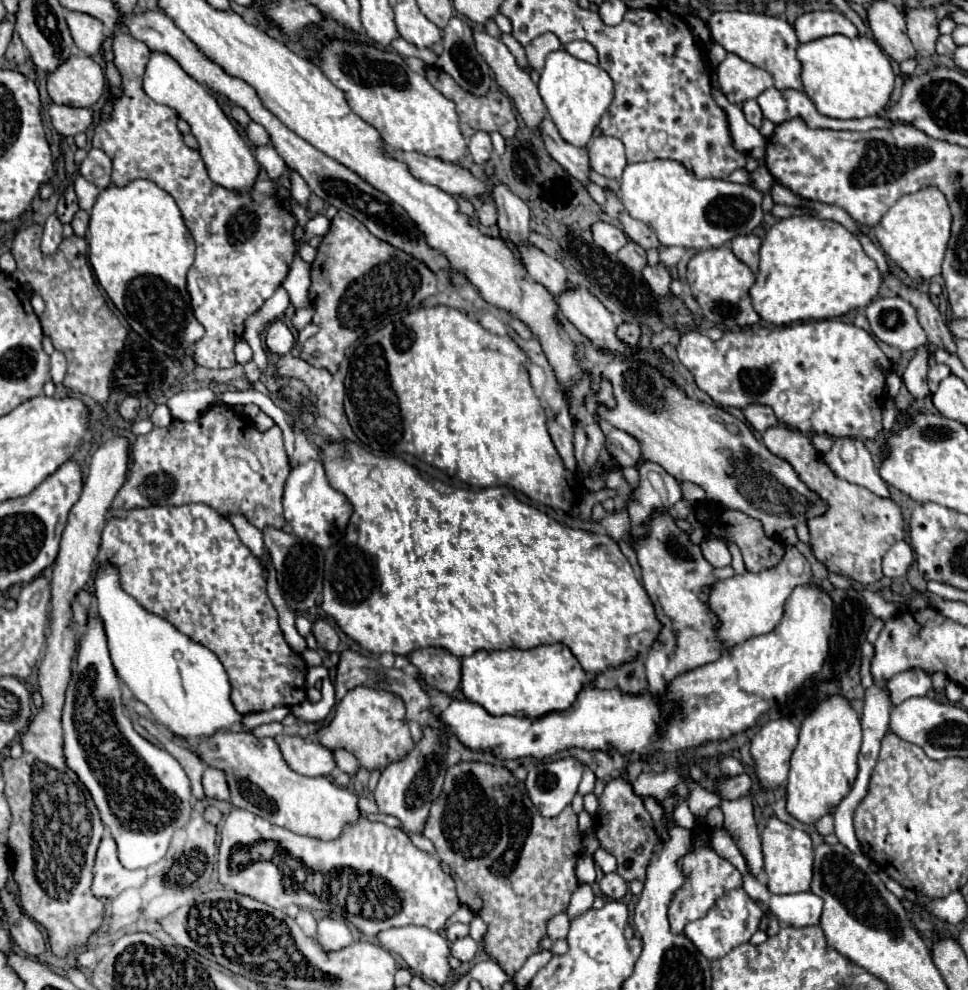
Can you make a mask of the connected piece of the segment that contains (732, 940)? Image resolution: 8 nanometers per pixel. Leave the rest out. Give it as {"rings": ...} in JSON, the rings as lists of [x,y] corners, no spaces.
{"rings":[[[736,888],[736,890],[728,890],[726,894],[722,894],[704,918],[688,922],[684,928],[684,934],[688,934],[688,938],[694,942],[694,946],[708,960],[716,960],[716,958],[726,956],[732,948],[748,942],[750,936],[758,930],[762,916],[764,916],[764,912],[758,906],[758,902],[754,902],[742,888]]]}

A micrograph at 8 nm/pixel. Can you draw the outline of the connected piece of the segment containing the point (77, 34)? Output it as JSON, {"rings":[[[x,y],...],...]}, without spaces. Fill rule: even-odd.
{"rings":[[[68,12],[66,22],[68,22],[68,28],[70,28],[76,48],[86,52],[88,56],[100,52],[102,42],[106,38],[102,22],[98,22],[94,16],[80,14],[80,12]]]}

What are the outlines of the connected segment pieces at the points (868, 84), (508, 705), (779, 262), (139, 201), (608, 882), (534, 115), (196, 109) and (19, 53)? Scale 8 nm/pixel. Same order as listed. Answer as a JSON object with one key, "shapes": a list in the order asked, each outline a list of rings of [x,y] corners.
{"shapes":[[[[834,34],[798,46],[798,60],[802,64],[802,84],[816,110],[830,118],[866,118],[878,114],[890,100],[894,90],[894,72],[882,48],[866,36],[854,40]]],[[[540,644],[530,650],[510,648],[498,652],[478,650],[462,658],[462,692],[470,702],[480,704],[486,712],[500,716],[528,716],[538,718],[554,710],[568,710],[584,686],[586,672],[578,664],[572,650],[562,644]]],[[[792,216],[778,220],[766,232],[750,298],[764,322],[786,326],[866,308],[878,296],[880,284],[882,276],[876,262],[866,256],[858,238],[842,224],[814,216]]],[[[142,178],[132,180],[126,186],[110,184],[102,188],[90,212],[88,246],[88,260],[98,282],[106,290],[108,298],[116,304],[116,308],[124,314],[132,330],[136,330],[156,350],[182,360],[188,348],[204,334],[204,330],[192,314],[190,296],[186,290],[186,272],[194,262],[194,240],[184,226],[174,198],[154,182]]],[[[612,872],[612,874],[606,874],[600,880],[600,890],[610,900],[622,900],[624,894],[628,892],[628,884],[626,884],[626,880],[618,872]]],[[[474,32],[474,42],[476,42],[476,50],[482,54],[482,58],[486,60],[486,64],[492,68],[492,72],[496,76],[496,84],[512,98],[512,102],[514,102],[516,110],[520,112],[520,116],[524,118],[524,122],[532,130],[536,130],[538,122],[546,116],[546,106],[544,106],[544,102],[542,102],[542,98],[538,94],[538,86],[532,82],[532,78],[528,76],[528,72],[524,72],[516,64],[514,56],[510,54],[510,50],[506,48],[506,44],[502,40],[496,40],[496,38],[488,36],[486,32]]],[[[152,52],[146,66],[146,74],[144,74],[144,92],[154,102],[176,110],[178,116],[190,124],[212,182],[230,190],[238,190],[238,192],[252,190],[260,164],[252,156],[248,144],[244,142],[240,132],[234,128],[234,124],[228,120],[228,116],[222,112],[216,98],[198,80],[186,74],[184,68],[166,52]]],[[[14,32],[14,36],[12,36],[12,42],[10,42],[8,50],[6,50],[6,58],[10,62],[14,62],[14,64],[22,64],[26,60],[26,48],[24,48],[18,32]]]]}

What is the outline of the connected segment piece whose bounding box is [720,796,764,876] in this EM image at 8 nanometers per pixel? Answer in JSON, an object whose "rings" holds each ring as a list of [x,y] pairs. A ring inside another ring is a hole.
{"rings":[[[748,796],[735,801],[722,801],[722,812],[726,816],[726,830],[732,834],[736,844],[740,846],[750,872],[756,876],[762,872],[762,848],[760,848],[760,834],[754,818],[752,799]]]}

